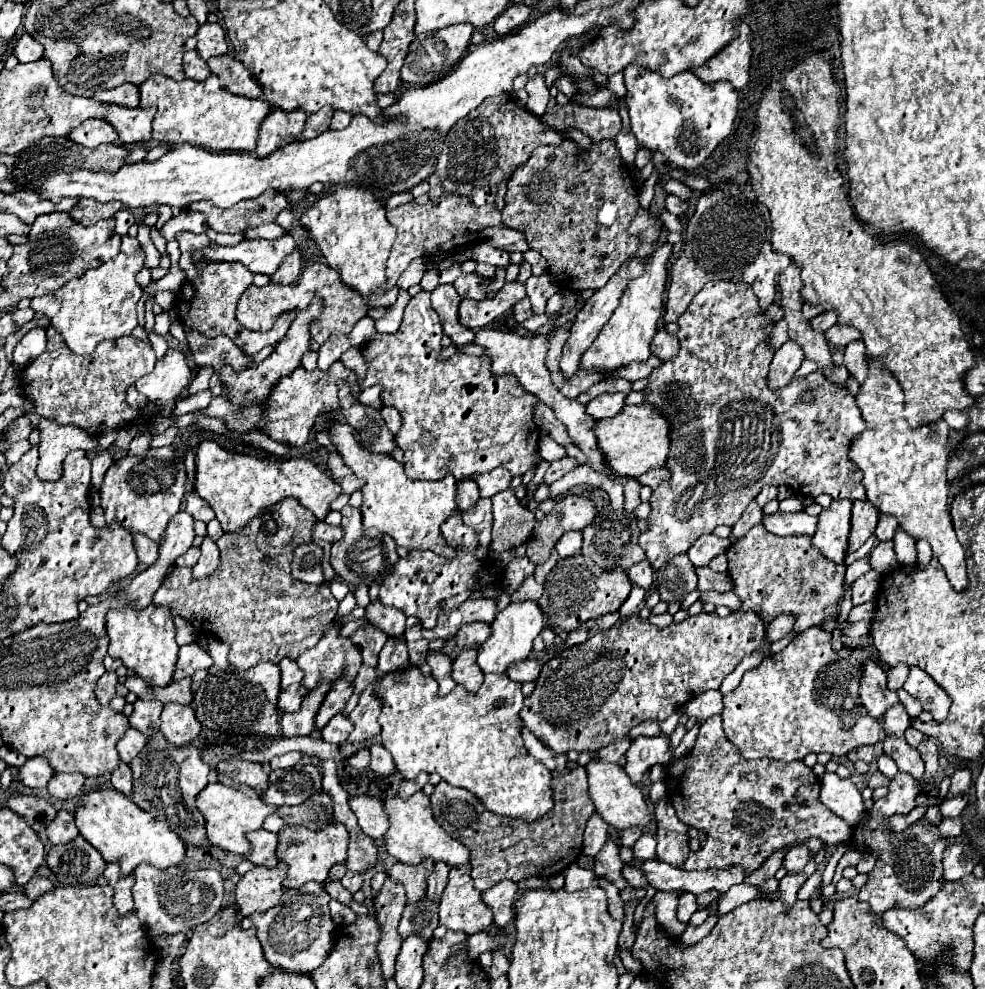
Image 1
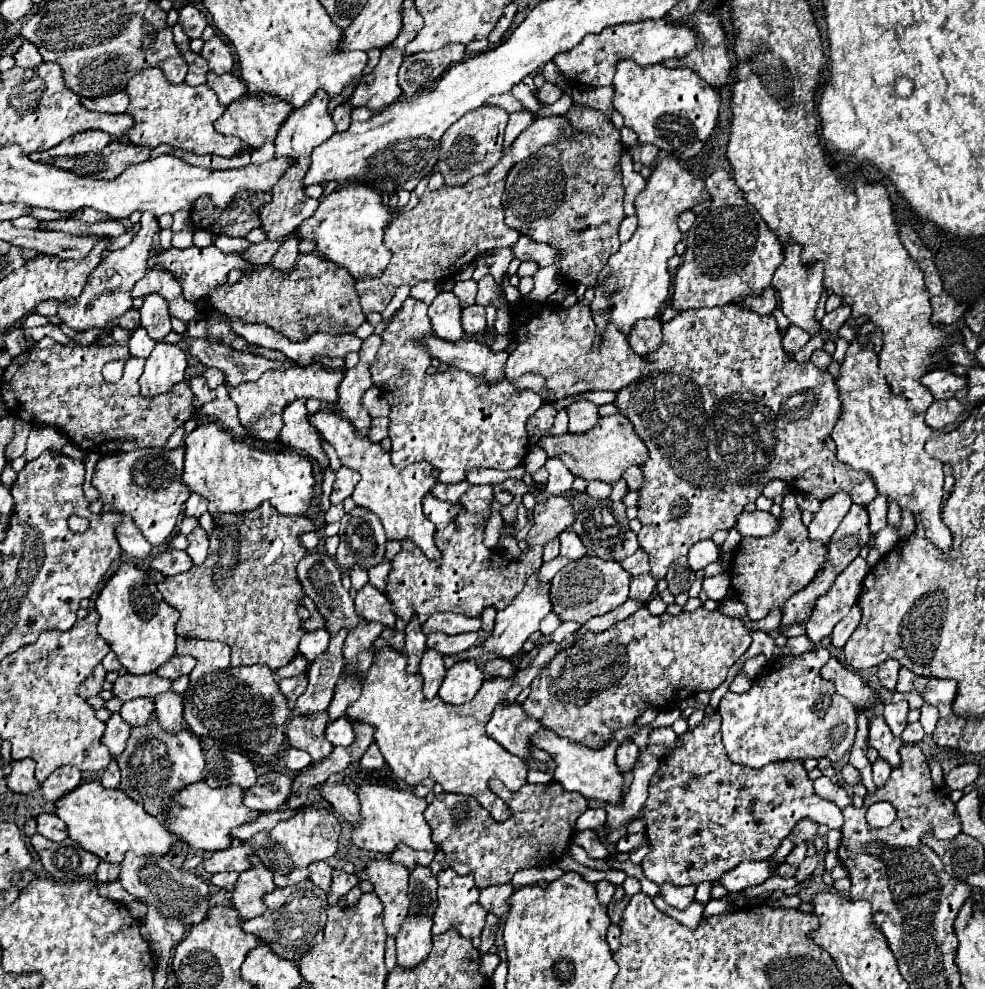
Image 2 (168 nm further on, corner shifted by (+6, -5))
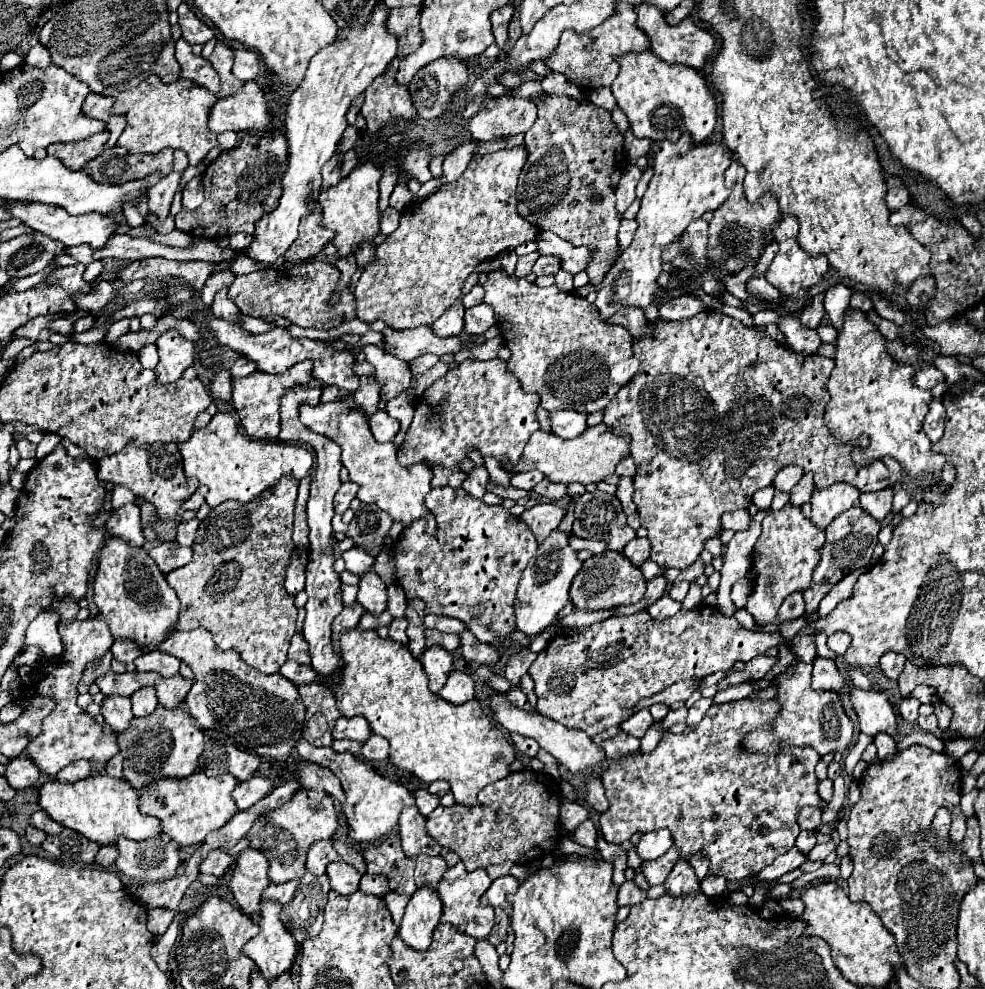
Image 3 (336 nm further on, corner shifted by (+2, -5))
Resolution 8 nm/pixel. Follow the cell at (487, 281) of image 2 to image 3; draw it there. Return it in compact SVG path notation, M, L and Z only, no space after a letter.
M493 271L487 275L487 283L485 283L485 303L491 305L495 309L495 319L497 319L497 329L501 331L501 337L505 341L505 347L509 347L511 351L511 359L507 361L507 369L517 375L517 379L521 381L521 387L525 393L537 393L539 395L539 405L547 411L557 411L557 409L577 409L581 413L595 413L595 411L603 411L607 407L607 403L617 395L617 391L627 385L631 381L631 377L639 371L639 359L633 357L633 351L631 351L631 343L633 343L633 337L631 333L621 327L621 325L609 325L605 323L603 319L599 319L599 313L597 313L597 307L587 303L587 299L575 295L575 293L563 293L557 289L557 285L551 285L551 287L537 287L535 283L529 283L527 279L519 279L515 275L507 275L505 271Z

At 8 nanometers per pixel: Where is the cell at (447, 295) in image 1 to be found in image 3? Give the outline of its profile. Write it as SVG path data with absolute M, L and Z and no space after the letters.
M457 299L457 301L431 325L431 329L433 329L435 335L439 335L439 337L459 335L459 333L463 331L463 315L465 315L465 307L463 307L461 299Z

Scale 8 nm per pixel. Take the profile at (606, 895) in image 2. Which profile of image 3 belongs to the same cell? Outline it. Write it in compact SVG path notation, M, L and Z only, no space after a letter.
M601 833L597 835L597 851L601 853L603 859L609 859L615 865L615 873L613 873L613 883L621 885L625 881L625 869L627 869L627 853L619 847L619 845L611 845L607 843Z

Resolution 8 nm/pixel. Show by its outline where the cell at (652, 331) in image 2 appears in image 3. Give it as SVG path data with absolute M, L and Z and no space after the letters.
M621 309L621 313L617 313L617 317L609 317L607 321L613 323L613 325L625 327L637 339L641 337L641 333L643 335L649 335L651 333L649 325L643 323L645 321L645 315L643 315L641 309Z

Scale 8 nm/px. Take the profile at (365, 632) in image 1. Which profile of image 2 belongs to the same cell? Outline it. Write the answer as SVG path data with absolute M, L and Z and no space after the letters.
M311 553L305 555L299 565L297 565L297 575L303 585L305 595L317 605L319 613L325 617L327 631L331 636L335 636L343 625L344 619L357 622L357 613L354 607L354 600L349 597L349 591L343 589L341 585L341 573L337 569L337 563L327 555L327 553Z

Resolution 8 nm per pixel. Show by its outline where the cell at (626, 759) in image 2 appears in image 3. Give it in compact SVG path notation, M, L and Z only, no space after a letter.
M619 729L619 733L613 739L607 739L607 741L601 743L601 749L605 751L607 759L621 759L625 755L637 753L639 751L639 745L641 745L641 741L637 737L627 735L625 731Z

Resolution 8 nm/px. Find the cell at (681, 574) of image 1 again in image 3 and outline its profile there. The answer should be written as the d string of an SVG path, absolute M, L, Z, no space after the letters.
M699 557L693 565L689 565L687 569L681 571L681 575L677 577L677 581L695 581L703 571L705 571L705 563L703 563L703 559Z

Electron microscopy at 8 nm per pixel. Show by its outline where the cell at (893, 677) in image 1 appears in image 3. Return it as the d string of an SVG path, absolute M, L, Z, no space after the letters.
M889 651L889 653L885 653L883 657L881 657L881 661L879 661L879 665L881 665L881 669L883 669L883 673L891 679L891 681L897 681L897 677L899 677L899 673L903 671L903 665L905 665L905 655L899 655L899 653L893 653L893 651Z

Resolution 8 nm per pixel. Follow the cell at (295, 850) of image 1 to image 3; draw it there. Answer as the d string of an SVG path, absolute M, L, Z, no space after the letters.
M301 789L293 801L287 801L285 805L263 813L249 833L231 849L231 855L235 857L247 847L255 847L269 859L269 877L273 883L285 883L291 879L299 879L305 873L305 857L307 849L317 839L329 839L333 837L337 829L337 811L333 805L333 799L327 793L321 791L309 791Z

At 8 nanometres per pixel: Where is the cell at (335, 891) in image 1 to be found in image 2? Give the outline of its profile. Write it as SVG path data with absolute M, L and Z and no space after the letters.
M319 861L319 863L313 863L313 865L309 865L309 871L311 871L311 881L319 887L319 889L323 889L325 893L329 893L329 885L331 885L331 873L333 873L333 869L329 867L329 865L325 865L323 861Z

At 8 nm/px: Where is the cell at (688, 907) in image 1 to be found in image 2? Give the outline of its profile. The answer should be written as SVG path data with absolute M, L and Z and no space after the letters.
M665 883L661 885L661 897L667 905L683 911L691 901L693 901L693 895L695 895L695 885L691 887L675 887L671 883Z

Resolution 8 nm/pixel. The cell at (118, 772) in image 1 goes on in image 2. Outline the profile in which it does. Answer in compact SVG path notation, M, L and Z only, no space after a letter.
M111 761L109 767L105 769L105 773L101 777L101 783L103 783L103 787L113 787L113 789L119 787L119 767L117 767L115 761Z

